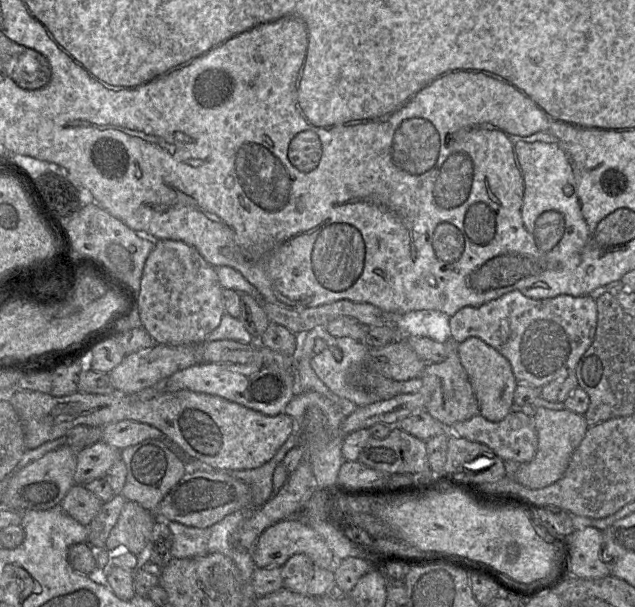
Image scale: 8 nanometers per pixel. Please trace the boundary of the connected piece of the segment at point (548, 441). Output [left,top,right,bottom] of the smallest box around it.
[514,408,589,489]

